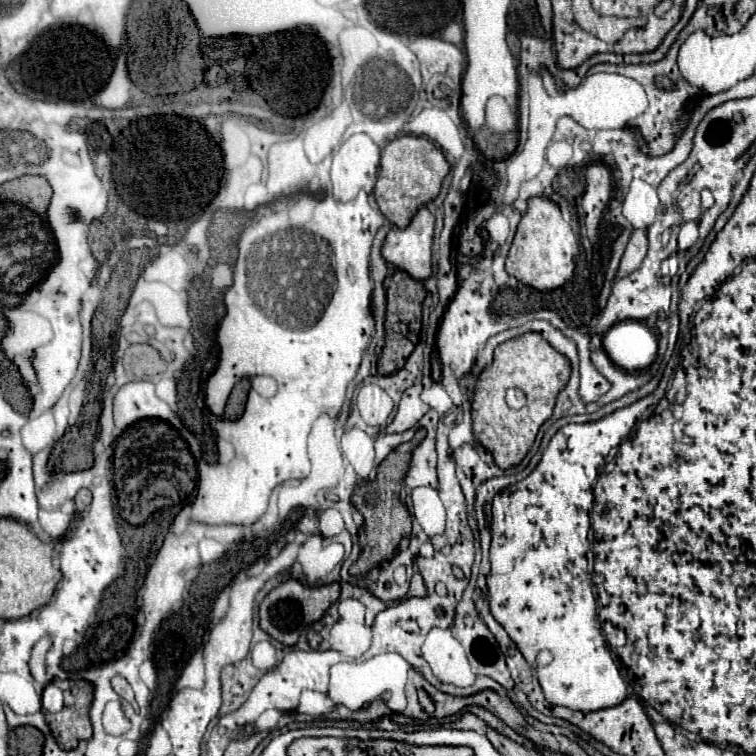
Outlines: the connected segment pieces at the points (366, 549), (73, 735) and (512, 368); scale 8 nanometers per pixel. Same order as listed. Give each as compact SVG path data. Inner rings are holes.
M419 428L413 436L413 440L401 444L395 452L391 452L379 466L379 472L377 472L377 482L367 482L365 486L359 486L357 492L355 492L355 498L353 498L353 504L355 508L363 514L365 518L365 526L363 526L363 532L365 532L365 544L363 544L363 550L361 550L361 556L359 560L351 566L351 574L353 576L363 576L363 574L369 574L373 568L381 566L383 562L391 560L391 556L395 556L401 540L405 536L411 534L411 518L409 518L409 512L405 508L405 504L401 502L401 488L403 488L403 480L405 480L405 474L407 474L407 468L409 468L409 460L411 460L411 454L413 450L417 448L417 444L425 438L425 430Z
M53 680L63 690L65 706L61 712L51 714L43 710L45 720L57 740L59 748L71 750L77 748L81 740L91 738L91 722L89 710L93 702L93 686L85 680Z
M525 332L495 348L493 364L487 366L477 380L471 414L475 440L493 454L495 464L501 470L513 468L525 458L535 442L537 430L553 414L555 398L565 388L569 374L569 358L559 354L539 332ZM511 386L521 388L527 396L527 404L519 410L505 404L505 392Z

